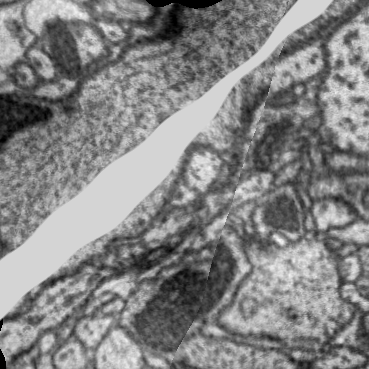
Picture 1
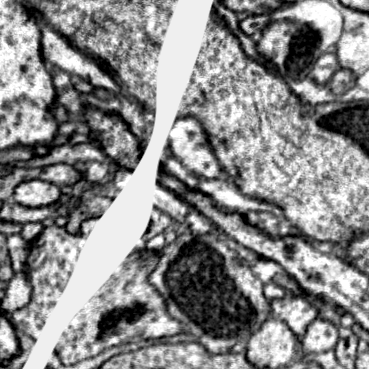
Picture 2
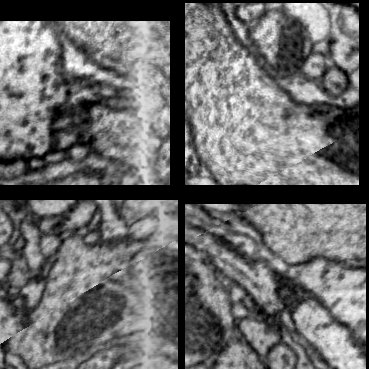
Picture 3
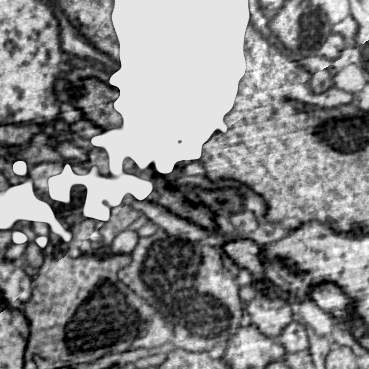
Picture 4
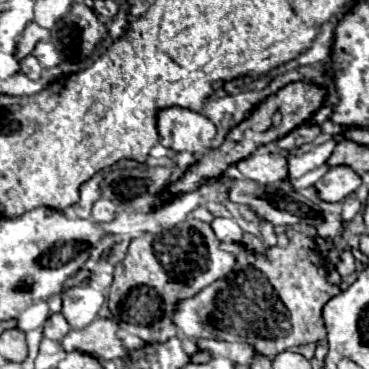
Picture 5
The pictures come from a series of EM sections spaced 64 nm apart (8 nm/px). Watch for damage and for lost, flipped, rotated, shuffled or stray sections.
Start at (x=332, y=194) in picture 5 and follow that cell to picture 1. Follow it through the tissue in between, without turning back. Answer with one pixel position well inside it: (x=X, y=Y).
(x=329, y=213)

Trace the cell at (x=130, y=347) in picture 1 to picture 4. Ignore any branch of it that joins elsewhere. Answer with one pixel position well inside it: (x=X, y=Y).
(x=248, y=352)

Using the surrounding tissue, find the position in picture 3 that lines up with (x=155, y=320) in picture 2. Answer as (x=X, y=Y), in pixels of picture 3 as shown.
(x=121, y=316)

